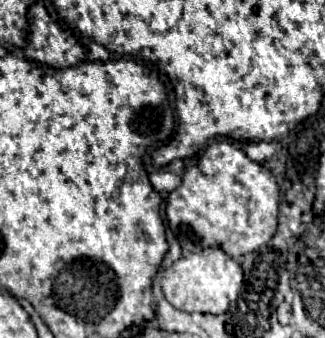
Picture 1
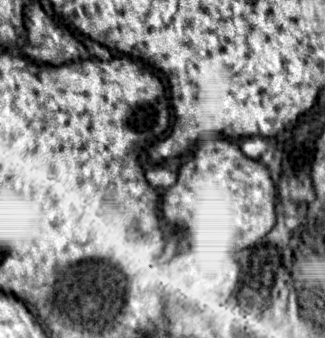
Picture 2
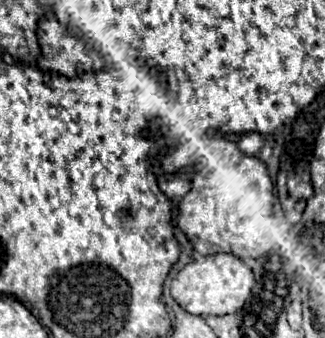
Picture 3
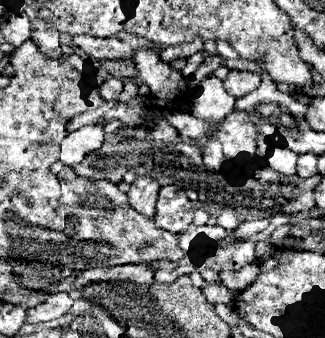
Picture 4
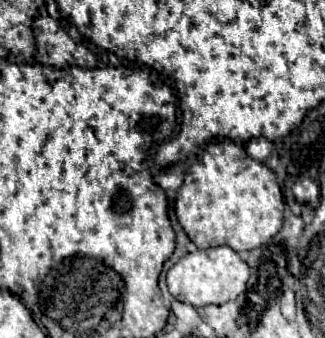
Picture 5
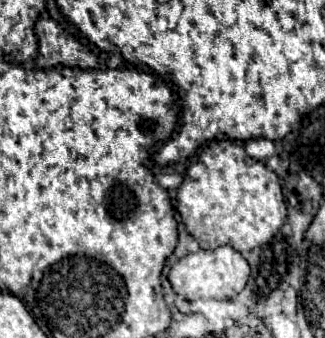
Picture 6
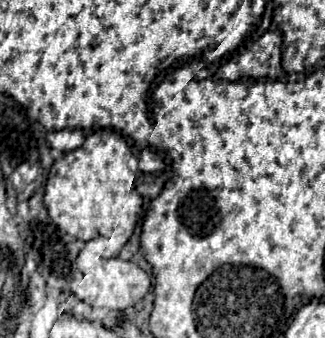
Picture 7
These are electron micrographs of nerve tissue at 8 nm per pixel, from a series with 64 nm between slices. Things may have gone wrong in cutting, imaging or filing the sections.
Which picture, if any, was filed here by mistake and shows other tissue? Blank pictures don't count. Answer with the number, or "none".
4

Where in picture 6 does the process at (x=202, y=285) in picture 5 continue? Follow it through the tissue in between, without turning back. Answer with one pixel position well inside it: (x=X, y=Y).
(x=221, y=274)

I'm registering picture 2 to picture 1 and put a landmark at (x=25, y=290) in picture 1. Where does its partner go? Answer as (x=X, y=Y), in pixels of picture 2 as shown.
(x=30, y=294)

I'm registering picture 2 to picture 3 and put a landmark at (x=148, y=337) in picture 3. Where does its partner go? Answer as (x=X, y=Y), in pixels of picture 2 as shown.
(x=146, y=333)

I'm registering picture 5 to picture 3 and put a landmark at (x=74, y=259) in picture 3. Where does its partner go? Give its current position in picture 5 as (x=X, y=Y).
(x=67, y=252)

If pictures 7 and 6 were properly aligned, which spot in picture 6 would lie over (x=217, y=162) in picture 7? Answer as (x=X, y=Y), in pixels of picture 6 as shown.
(x=102, y=153)

